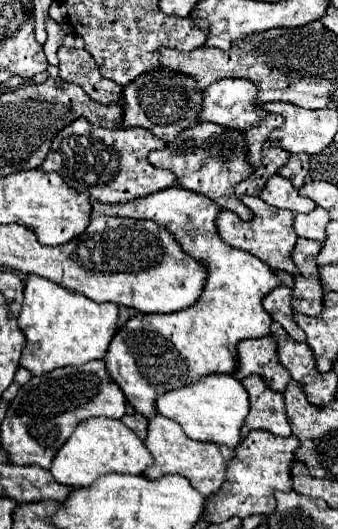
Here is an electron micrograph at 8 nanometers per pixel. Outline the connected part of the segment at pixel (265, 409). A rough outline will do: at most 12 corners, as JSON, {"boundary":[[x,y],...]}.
{"boundary":[[262,377],[242,381],[250,413],[244,439],[254,429],[292,435],[284,395],[270,391]]}

